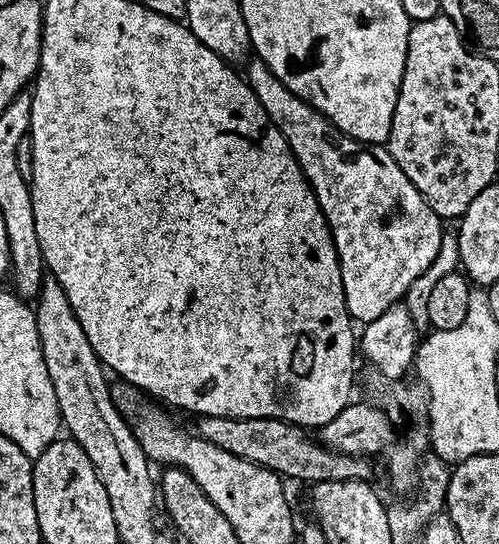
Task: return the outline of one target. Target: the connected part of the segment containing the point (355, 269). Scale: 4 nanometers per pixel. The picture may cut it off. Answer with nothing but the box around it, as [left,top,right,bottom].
[247,58,446,325]

